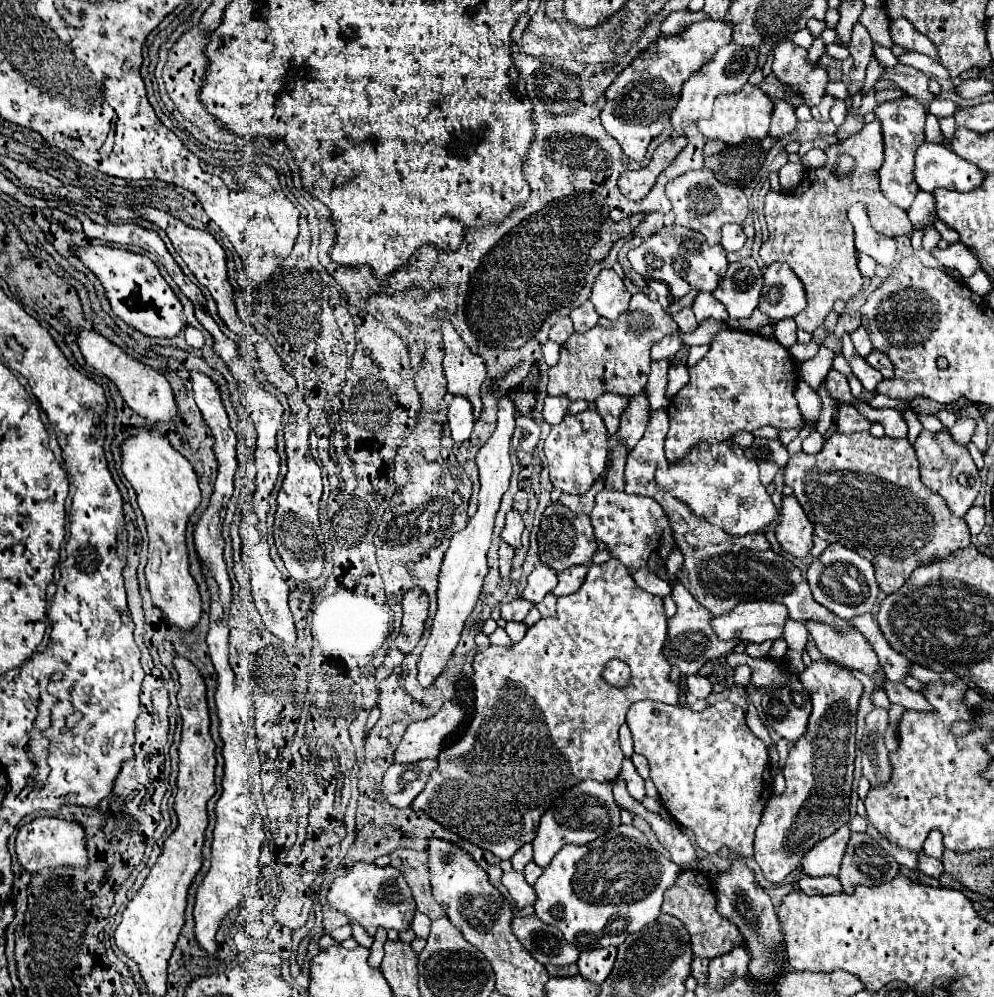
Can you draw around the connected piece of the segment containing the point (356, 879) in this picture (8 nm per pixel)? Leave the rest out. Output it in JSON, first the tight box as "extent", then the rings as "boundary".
{"extent":[327,862,415,936],"boundary":[[[355,862],[353,868],[329,884],[327,904],[333,910],[345,914],[351,922],[361,924],[369,936],[375,936],[377,928],[395,928],[397,932],[409,930],[415,914],[415,900],[401,870],[393,866],[381,868],[367,862]]]}

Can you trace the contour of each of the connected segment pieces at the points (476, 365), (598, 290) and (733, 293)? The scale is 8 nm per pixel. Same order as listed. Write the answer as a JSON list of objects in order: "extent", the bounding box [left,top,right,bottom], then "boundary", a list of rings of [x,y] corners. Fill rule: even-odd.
[{"extent":[441,322,485,418],"boundary":[[[451,322],[441,324],[441,336],[443,336],[443,372],[447,378],[447,392],[453,396],[465,396],[469,398],[473,406],[475,418],[479,418],[481,412],[481,384],[485,380],[485,362],[473,354],[465,342],[461,342],[461,336],[455,332]]]},{"extent":[591,268,631,320],"boundary":[[[605,268],[599,272],[593,284],[591,302],[599,316],[615,320],[621,312],[627,310],[631,294],[627,292],[623,280],[615,274],[615,270]]]},{"extent":[713,256,763,318],"boundary":[[[751,256],[729,264],[725,278],[717,284],[713,296],[725,304],[729,318],[749,318],[759,304],[763,286],[763,270]]]}]

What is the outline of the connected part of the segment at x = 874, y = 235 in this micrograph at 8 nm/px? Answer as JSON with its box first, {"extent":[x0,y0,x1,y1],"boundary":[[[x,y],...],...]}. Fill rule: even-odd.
{"extent":[847,202,895,266],"boundary":[[[861,202],[849,206],[847,218],[855,230],[857,250],[873,256],[883,266],[889,266],[895,260],[895,240],[873,230],[869,216],[865,214],[865,206],[861,206]]]}

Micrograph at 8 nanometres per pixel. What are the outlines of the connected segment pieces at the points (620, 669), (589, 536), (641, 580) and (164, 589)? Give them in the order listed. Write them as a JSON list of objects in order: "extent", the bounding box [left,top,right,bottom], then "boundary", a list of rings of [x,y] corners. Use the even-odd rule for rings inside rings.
[{"extent":[603,660,629,686],"boundary":[[[611,660],[603,678],[613,686],[625,686],[625,682],[629,682],[629,668],[621,660]]]},{"extent":[537,502,597,574],"boundary":[[[559,502],[551,504],[543,512],[537,542],[539,542],[539,560],[545,566],[549,566],[551,570],[555,570],[557,574],[571,568],[571,566],[589,564],[589,560],[597,552],[597,542],[595,542],[595,536],[593,536],[593,526],[591,526],[589,516],[585,516],[585,514],[577,516],[567,506],[563,506]]]},{"extent":[629,570,671,598],"boundary":[[[629,570],[629,574],[641,590],[647,590],[649,594],[655,594],[659,598],[671,596],[671,586],[665,580],[661,580],[657,574],[645,574],[645,570],[637,570],[637,574],[633,574],[633,570]]]},{"extent":[121,428,201,630],"boundary":[[[137,428],[121,444],[121,470],[137,494],[139,510],[145,516],[149,534],[149,560],[145,564],[145,578],[151,598],[167,616],[167,622],[181,630],[191,630],[201,618],[201,598],[197,584],[189,574],[189,560],[185,548],[185,528],[189,516],[201,504],[201,490],[191,462],[179,454],[165,434],[155,428]]]}]

